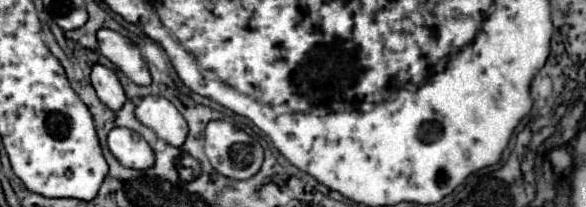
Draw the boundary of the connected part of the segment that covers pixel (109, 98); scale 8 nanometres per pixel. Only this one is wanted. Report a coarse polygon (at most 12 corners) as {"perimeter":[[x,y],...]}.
{"perimeter":[[93,65],[91,85],[113,111],[125,103],[117,73]]}

